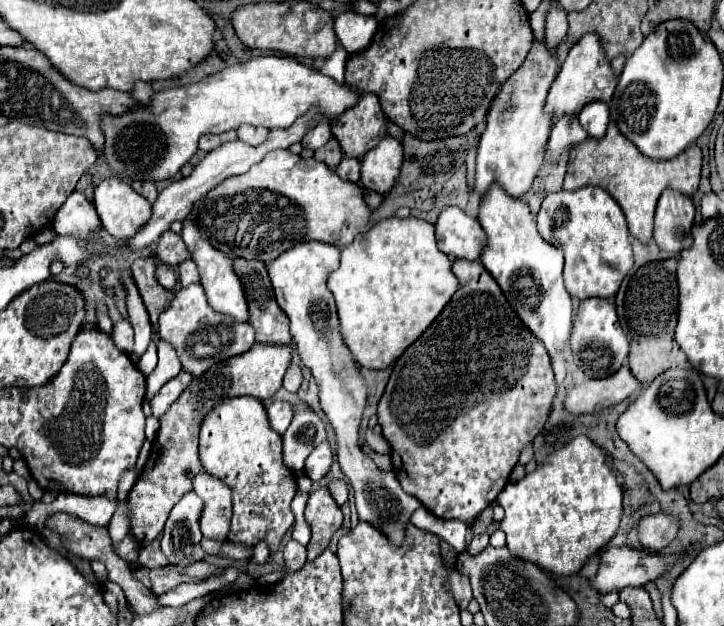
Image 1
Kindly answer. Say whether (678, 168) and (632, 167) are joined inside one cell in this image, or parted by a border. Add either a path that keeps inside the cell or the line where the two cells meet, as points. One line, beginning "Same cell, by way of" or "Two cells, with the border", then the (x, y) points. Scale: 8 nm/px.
Same cell, by way of (654, 174)

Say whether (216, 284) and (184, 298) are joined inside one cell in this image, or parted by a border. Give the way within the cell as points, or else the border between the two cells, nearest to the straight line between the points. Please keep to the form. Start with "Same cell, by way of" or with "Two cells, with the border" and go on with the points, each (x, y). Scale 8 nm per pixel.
Two cells, with the border (199, 282), (205, 292), (208, 304), (216, 312), (230, 316), (231, 319), (239, 323), (247, 322)

